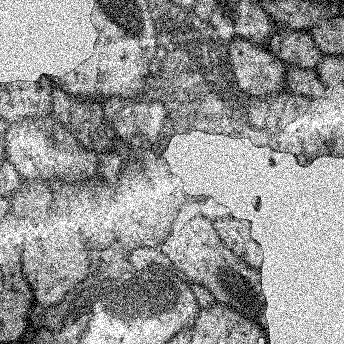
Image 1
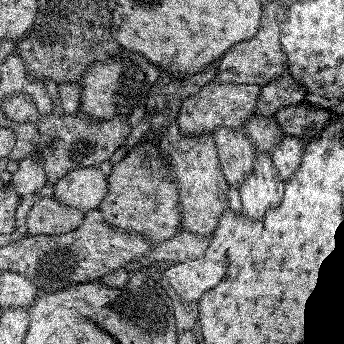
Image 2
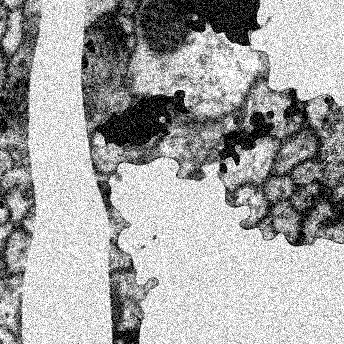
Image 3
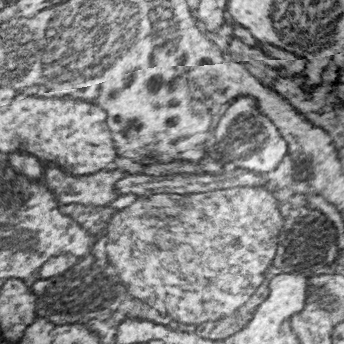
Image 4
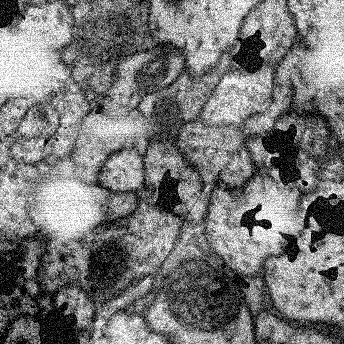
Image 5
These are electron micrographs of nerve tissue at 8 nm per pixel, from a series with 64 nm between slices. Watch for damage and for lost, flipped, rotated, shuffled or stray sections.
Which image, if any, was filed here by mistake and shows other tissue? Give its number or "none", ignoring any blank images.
4

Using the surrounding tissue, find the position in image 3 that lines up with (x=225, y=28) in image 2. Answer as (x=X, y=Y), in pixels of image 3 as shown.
(x=243, y=54)

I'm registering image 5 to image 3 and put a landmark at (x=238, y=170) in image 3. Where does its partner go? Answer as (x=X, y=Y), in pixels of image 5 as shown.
(x=244, y=96)

